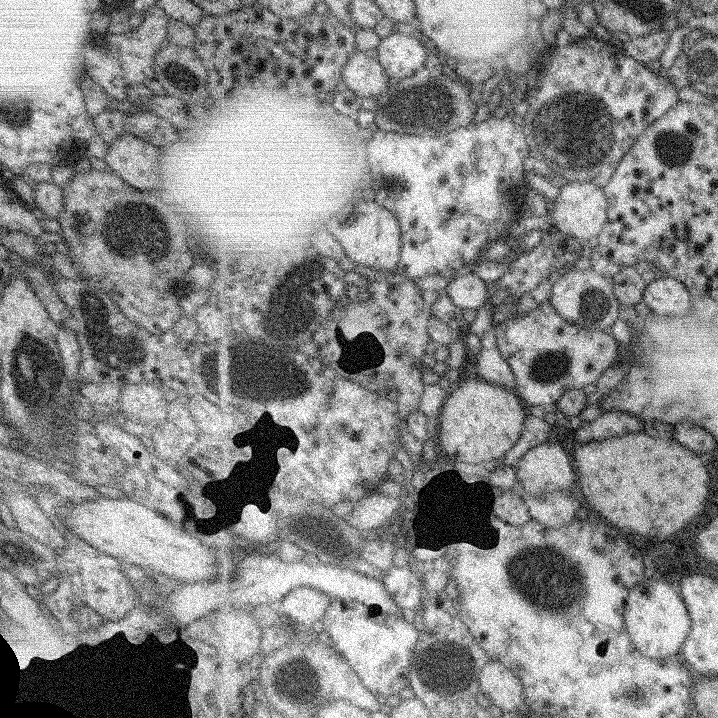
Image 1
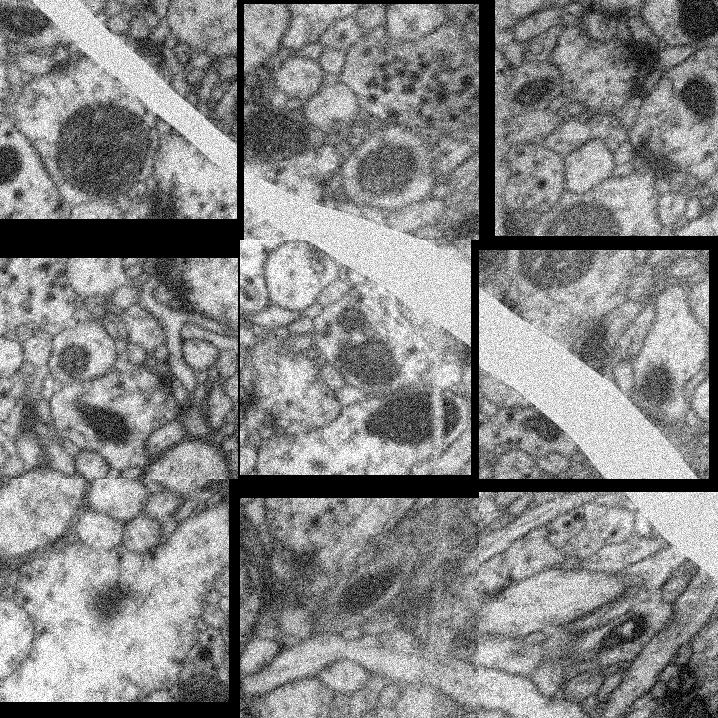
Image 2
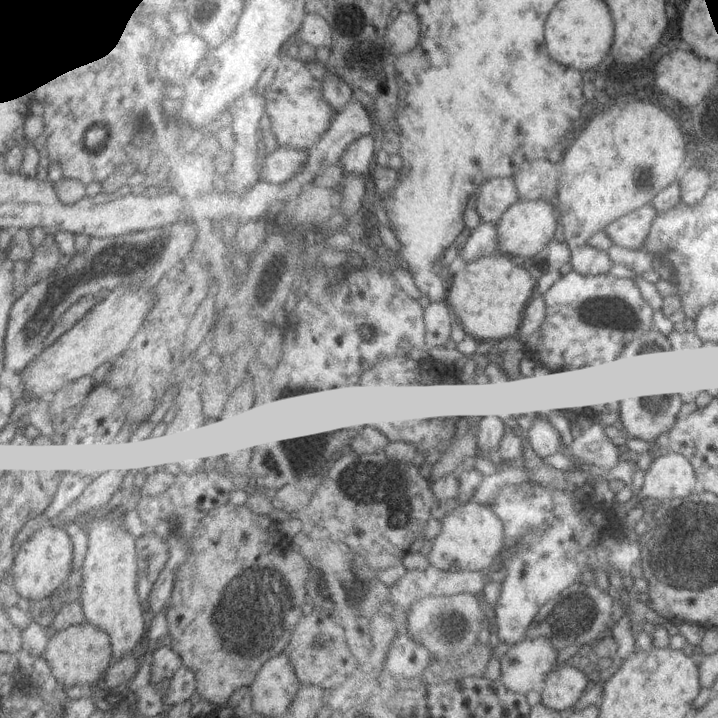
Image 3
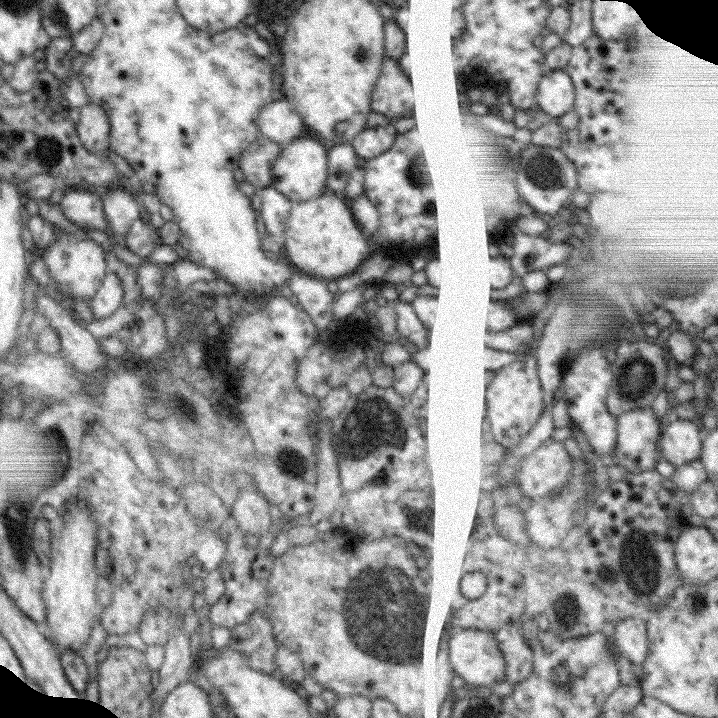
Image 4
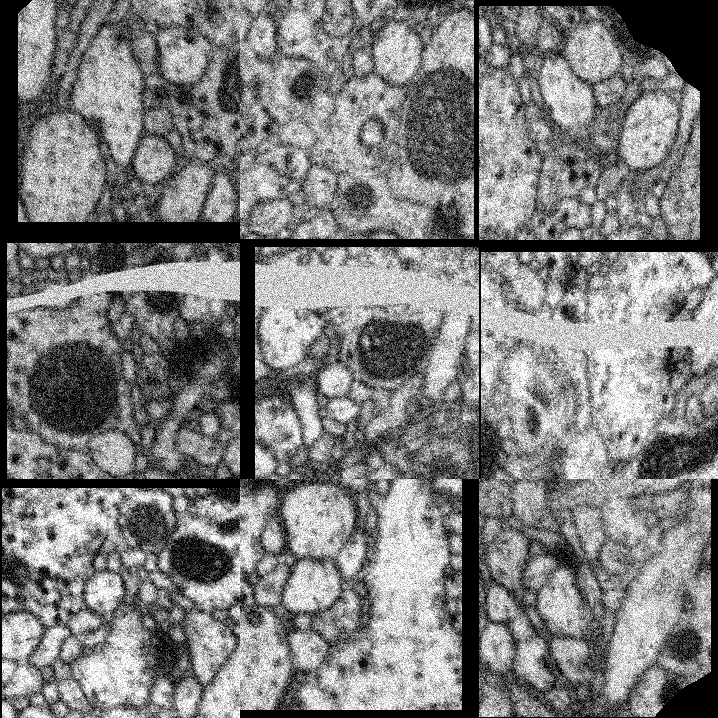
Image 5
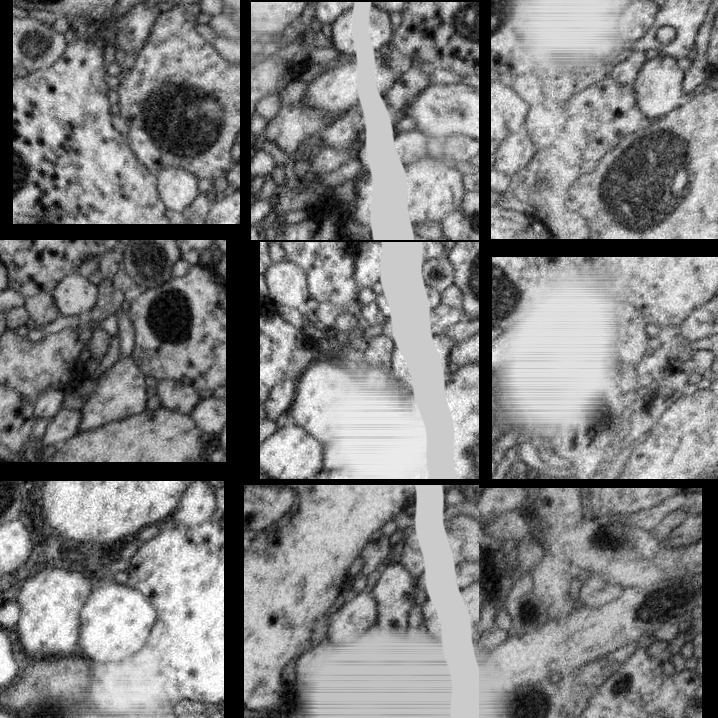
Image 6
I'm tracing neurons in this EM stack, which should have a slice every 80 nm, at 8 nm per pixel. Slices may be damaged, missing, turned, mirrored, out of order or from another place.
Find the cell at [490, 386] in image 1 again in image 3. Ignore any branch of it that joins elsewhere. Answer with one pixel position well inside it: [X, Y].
[488, 296]

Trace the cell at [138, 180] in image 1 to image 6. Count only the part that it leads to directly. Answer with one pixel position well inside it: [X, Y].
[660, 89]

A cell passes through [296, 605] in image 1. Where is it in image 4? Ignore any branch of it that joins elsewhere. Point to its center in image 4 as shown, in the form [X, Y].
[106, 298]

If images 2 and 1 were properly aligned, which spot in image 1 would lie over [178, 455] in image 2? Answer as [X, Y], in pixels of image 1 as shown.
[488, 393]

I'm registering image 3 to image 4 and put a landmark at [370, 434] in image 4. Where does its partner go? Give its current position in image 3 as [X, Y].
[377, 492]

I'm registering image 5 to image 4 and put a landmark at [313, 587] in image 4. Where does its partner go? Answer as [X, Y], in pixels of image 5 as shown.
[483, 196]

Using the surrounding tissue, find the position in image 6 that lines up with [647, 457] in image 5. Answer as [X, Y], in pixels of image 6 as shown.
[609, 529]

